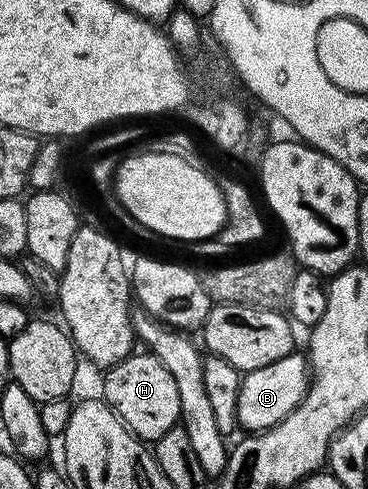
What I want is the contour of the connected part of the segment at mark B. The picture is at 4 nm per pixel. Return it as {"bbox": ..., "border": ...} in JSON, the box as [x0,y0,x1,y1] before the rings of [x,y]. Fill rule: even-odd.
{"bbox":[238,352,312,432],"border":[[[295,352],[268,364],[268,368],[256,368],[243,377],[240,396],[238,397],[238,425],[246,432],[271,430],[283,422],[288,415],[302,402],[310,386],[312,375],[307,355]]]}

